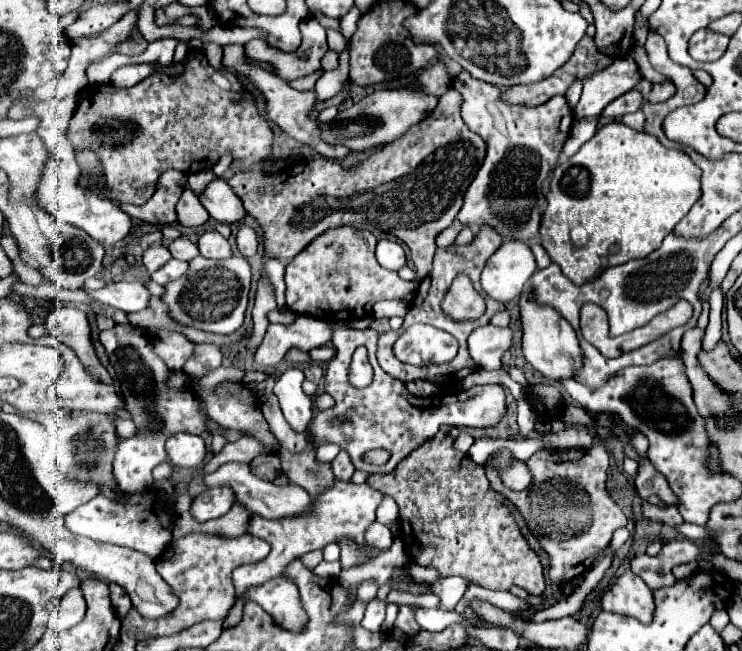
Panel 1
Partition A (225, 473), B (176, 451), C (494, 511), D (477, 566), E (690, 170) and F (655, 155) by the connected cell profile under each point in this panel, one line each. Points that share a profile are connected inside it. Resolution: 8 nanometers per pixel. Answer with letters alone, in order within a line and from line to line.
A
B
C D
E F

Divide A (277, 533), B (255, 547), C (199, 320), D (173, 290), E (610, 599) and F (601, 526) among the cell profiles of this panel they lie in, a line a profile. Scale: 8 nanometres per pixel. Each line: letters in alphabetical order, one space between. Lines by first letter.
A
B
C D
E
F

